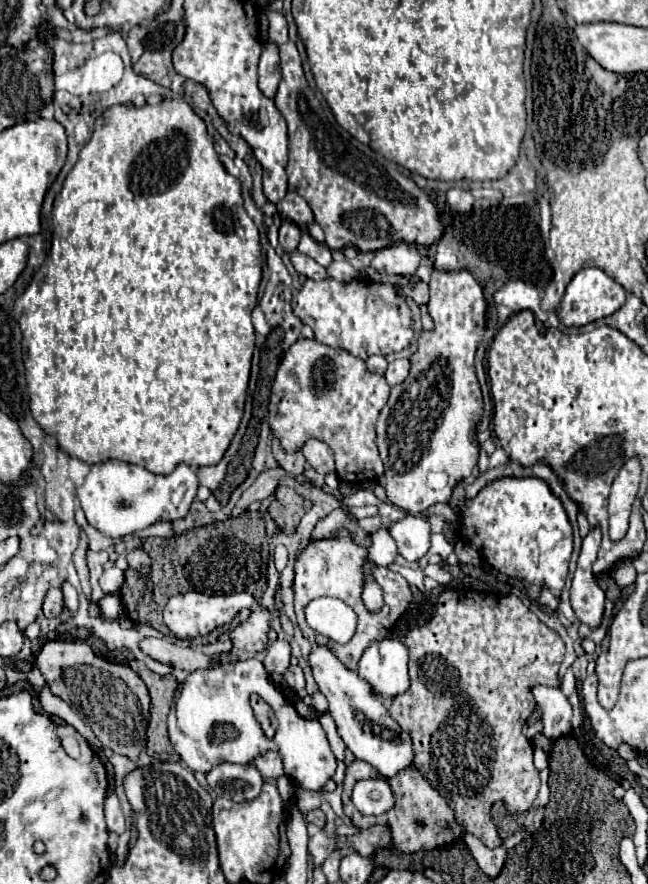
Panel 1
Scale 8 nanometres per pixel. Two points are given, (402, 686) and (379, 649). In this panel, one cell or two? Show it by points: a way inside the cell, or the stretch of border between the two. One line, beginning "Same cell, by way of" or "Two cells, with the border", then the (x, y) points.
Same cell, by way of (398, 664)

